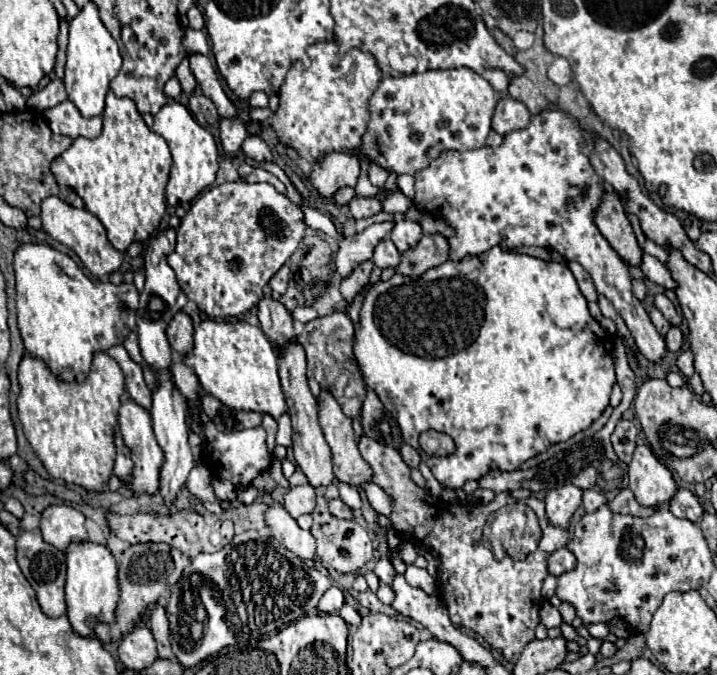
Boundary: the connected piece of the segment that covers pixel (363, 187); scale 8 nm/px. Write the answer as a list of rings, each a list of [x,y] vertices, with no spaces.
[[[353,149],[350,151],[352,154],[356,155],[361,162],[361,173],[357,182],[357,185],[354,187],[356,195],[361,197],[373,197],[377,196],[380,192],[378,187],[375,187],[371,184],[368,179],[367,171],[369,168],[369,162],[366,161],[360,154],[358,149]]]

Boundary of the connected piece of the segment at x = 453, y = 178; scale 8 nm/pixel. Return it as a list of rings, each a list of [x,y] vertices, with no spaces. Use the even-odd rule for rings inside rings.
[[[543,111],[531,117],[527,129],[519,129],[505,135],[503,143],[495,149],[481,147],[465,153],[447,151],[441,157],[437,157],[427,169],[415,173],[415,203],[431,215],[443,215],[443,219],[447,219],[451,227],[455,227],[457,235],[449,239],[449,259],[455,263],[459,263],[465,255],[481,255],[491,247],[511,251],[521,245],[539,245],[557,251],[571,261],[579,261],[581,267],[591,275],[597,291],[613,303],[617,313],[627,323],[639,353],[645,355],[645,359],[651,363],[661,363],[667,355],[665,337],[657,335],[657,329],[653,327],[643,303],[633,297],[631,277],[623,259],[615,253],[615,249],[607,243],[607,239],[599,233],[597,225],[593,223],[593,211],[599,205],[601,195],[607,187],[595,175],[589,163],[591,151],[591,133],[583,129],[573,117],[561,111]]]

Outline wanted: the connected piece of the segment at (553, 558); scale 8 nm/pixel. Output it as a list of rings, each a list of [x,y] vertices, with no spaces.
[[[563,547],[563,549],[557,549],[553,555],[549,555],[547,563],[549,563],[549,573],[559,577],[575,567],[575,557],[567,547]]]

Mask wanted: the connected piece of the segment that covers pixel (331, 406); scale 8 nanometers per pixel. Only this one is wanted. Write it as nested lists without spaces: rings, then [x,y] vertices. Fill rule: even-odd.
[[[323,391],[317,397],[317,403],[319,403],[319,425],[331,447],[335,479],[353,487],[361,487],[365,481],[371,479],[371,469],[359,455],[357,443],[353,439],[351,419],[341,411],[331,391],[327,393]]]

